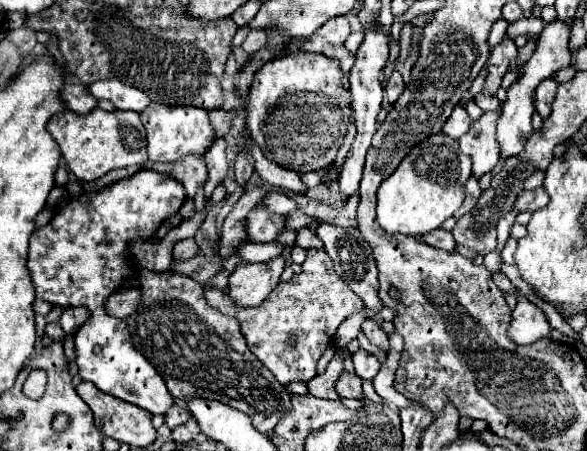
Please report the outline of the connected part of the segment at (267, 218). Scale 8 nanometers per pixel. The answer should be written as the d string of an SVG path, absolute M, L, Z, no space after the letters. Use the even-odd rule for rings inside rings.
M257 204L245 218L245 232L249 242L277 242L279 234L287 230L287 218L283 214L269 212L263 204Z

